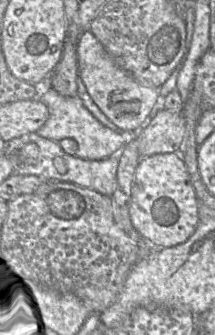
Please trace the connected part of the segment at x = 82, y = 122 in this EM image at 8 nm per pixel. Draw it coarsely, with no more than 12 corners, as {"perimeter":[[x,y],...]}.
{"perimeter":[[53,88],[36,133],[78,143],[75,157],[103,160],[127,143],[104,127],[78,96]]}

